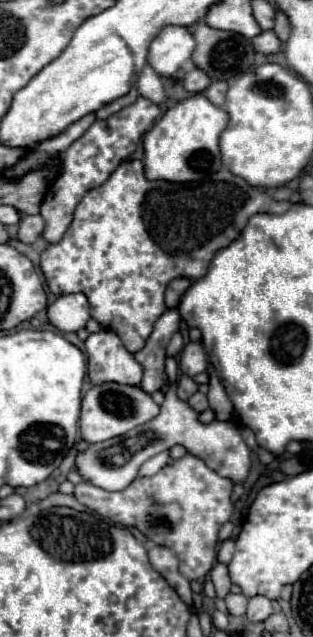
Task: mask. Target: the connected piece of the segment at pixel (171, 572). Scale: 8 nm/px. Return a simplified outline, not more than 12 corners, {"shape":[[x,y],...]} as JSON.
{"shape":[[154,546],[150,564],[176,594],[192,604],[190,580],[178,570],[178,558],[166,546]]}

